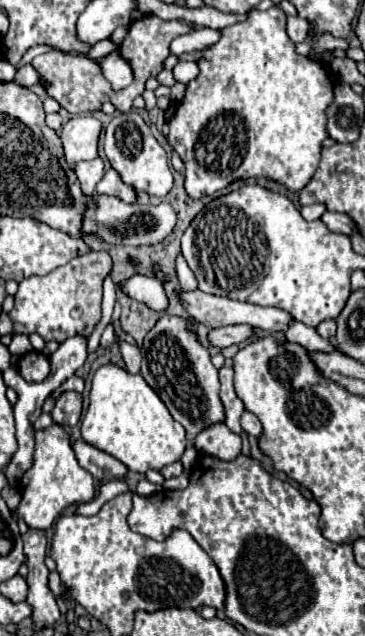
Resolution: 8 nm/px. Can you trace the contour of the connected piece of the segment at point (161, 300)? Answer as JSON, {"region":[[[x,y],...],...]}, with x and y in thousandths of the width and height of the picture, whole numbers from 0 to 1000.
{"region":[[[370,429],[353,439],[342,439],[337,445],[326,445],[326,451],[332,451],[332,458],[348,467],[397,476],[403,483],[414,483],[430,492],[452,492],[458,483],[463,483],[463,470],[458,470],[452,451],[425,436],[408,436],[408,432],[392,432],[392,429]]]}

